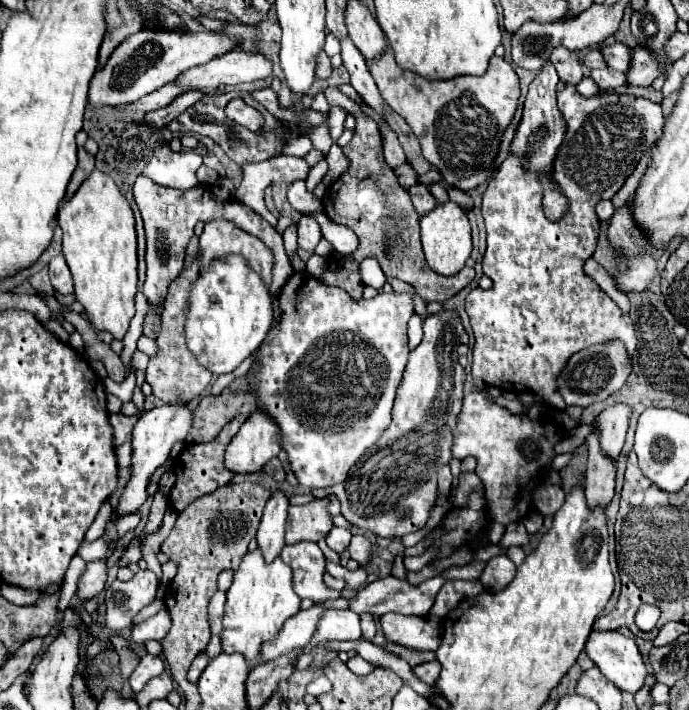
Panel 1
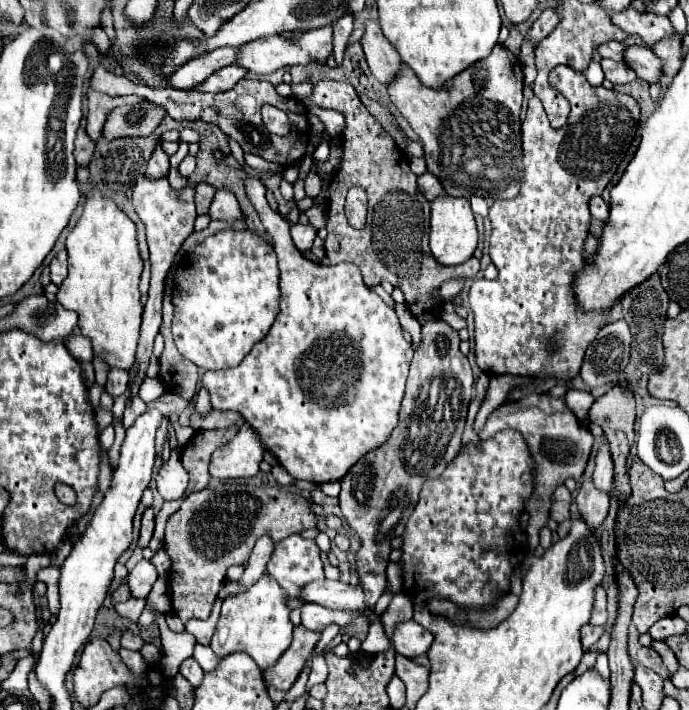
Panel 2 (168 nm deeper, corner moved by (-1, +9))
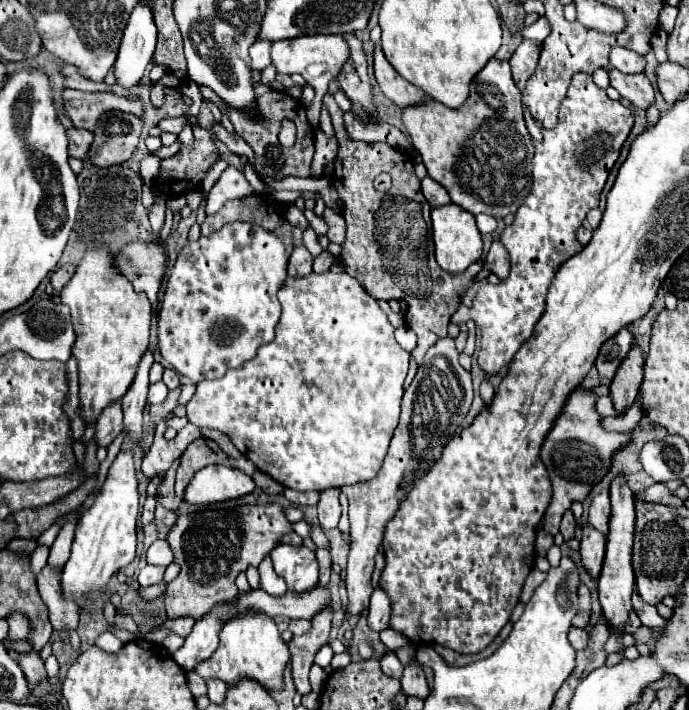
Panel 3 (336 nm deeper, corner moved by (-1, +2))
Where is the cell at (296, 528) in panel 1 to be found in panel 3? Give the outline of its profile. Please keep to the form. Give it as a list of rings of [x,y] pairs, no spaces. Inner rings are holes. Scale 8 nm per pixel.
[[[254,504],[234,510],[204,510],[180,516],[168,532],[168,542],[174,550],[174,562],[180,564],[180,574],[166,588],[168,618],[202,616],[220,600],[238,596],[234,584],[240,572],[248,566],[258,566],[260,560],[290,532],[290,522],[278,504]]]

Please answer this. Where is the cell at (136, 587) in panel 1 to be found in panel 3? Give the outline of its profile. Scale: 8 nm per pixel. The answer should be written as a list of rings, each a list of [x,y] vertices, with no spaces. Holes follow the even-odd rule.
[[[146,564],[142,570],[140,570],[140,574],[138,574],[138,582],[140,582],[140,586],[152,586],[152,584],[158,584],[158,582],[162,582],[162,578],[164,578],[164,566],[152,566],[152,564]]]

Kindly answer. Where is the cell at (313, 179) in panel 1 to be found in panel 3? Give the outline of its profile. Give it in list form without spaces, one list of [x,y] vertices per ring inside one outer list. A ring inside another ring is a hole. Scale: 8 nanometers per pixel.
[[[311,227],[308,228],[308,230],[303,231],[303,244],[314,258],[323,252],[323,249],[317,240],[317,235]]]

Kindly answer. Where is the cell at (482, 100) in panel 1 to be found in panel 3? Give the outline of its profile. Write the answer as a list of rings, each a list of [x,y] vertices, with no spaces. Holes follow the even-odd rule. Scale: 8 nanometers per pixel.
[[[492,58],[478,74],[476,84],[470,86],[470,98],[460,108],[448,108],[440,102],[428,100],[422,106],[404,108],[402,122],[412,136],[414,148],[420,152],[428,176],[438,184],[446,186],[454,204],[462,206],[472,214],[490,214],[494,218],[504,218],[526,200],[532,188],[532,156],[534,144],[532,136],[524,124],[522,92],[512,80],[510,64]]]

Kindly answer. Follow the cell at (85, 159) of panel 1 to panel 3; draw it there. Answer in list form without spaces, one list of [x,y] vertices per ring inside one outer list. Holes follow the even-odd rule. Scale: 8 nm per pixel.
[[[68,128],[68,154],[74,158],[84,158],[90,144],[92,144],[92,132],[90,130],[80,130],[80,128]]]

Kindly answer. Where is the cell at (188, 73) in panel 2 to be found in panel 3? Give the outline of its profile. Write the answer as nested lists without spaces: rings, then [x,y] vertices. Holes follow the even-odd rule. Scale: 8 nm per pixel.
[[[258,40],[254,44],[254,48],[250,48],[250,58],[252,58],[254,70],[264,70],[272,62],[270,60],[270,48],[272,48],[270,40]]]

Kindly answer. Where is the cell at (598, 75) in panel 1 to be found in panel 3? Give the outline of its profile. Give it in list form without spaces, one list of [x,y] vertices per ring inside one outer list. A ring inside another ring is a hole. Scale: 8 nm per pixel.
[[[610,70],[610,86],[614,86],[622,98],[626,98],[630,104],[634,104],[640,110],[646,110],[648,106],[654,104],[656,90],[644,74],[626,76],[618,70]]]

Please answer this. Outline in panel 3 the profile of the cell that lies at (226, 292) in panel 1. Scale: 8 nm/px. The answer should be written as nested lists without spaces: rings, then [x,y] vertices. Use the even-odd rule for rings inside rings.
[[[230,222],[210,236],[186,242],[170,270],[164,300],[158,310],[158,348],[160,356],[192,382],[222,378],[228,370],[240,368],[256,356],[256,350],[274,340],[274,328],[282,306],[276,298],[286,282],[288,256],[282,240],[252,222]]]

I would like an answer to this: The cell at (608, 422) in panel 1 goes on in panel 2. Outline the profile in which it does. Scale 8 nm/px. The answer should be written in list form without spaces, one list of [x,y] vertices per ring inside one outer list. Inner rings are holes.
[[[602,435],[602,443],[598,447],[598,455],[596,455],[596,469],[594,469],[594,483],[598,485],[598,489],[610,493],[612,489],[612,479],[614,479],[614,461],[610,455],[610,445],[606,435]]]

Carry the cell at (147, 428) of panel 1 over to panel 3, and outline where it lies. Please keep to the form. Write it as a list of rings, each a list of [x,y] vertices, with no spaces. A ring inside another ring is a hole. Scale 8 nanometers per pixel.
[[[120,452],[112,462],[106,482],[100,494],[94,498],[92,506],[84,510],[78,518],[76,536],[72,542],[72,554],[62,572],[62,588],[74,602],[80,596],[96,596],[110,576],[130,564],[136,556],[136,518],[138,518],[138,480],[134,468],[134,456],[130,452]]]

